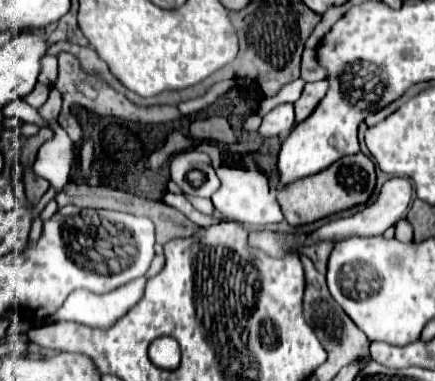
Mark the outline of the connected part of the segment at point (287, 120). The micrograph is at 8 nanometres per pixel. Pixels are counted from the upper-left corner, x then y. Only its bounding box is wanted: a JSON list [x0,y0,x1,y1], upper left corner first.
[259,104,295,138]

